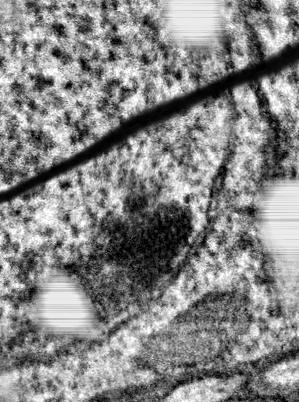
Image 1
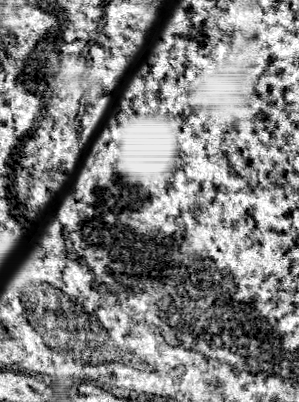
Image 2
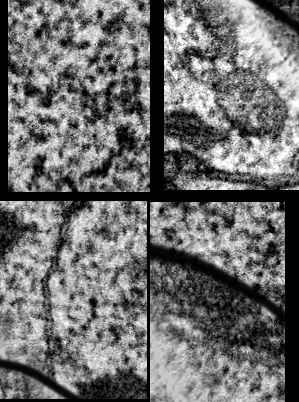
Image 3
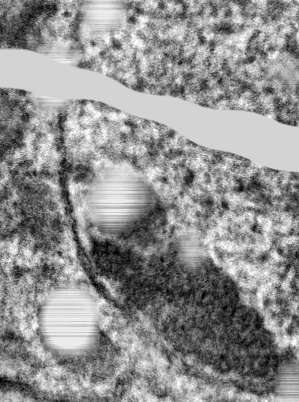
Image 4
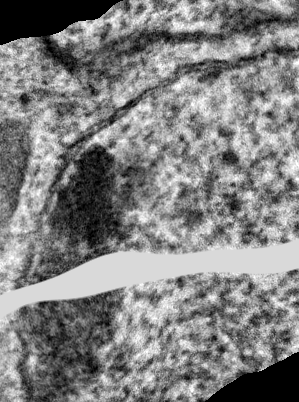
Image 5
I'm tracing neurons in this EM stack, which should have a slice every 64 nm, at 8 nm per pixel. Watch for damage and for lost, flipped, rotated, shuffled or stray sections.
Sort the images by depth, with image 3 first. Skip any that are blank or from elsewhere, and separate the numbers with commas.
3, 4, 2, 5, 1

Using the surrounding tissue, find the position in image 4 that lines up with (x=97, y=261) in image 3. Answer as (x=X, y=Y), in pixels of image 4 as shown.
(x=116, y=40)

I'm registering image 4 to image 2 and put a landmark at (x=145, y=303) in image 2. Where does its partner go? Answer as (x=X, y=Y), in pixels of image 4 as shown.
(x=154, y=324)

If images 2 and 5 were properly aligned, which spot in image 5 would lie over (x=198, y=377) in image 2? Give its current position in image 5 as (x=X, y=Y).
(x=1, y=332)

